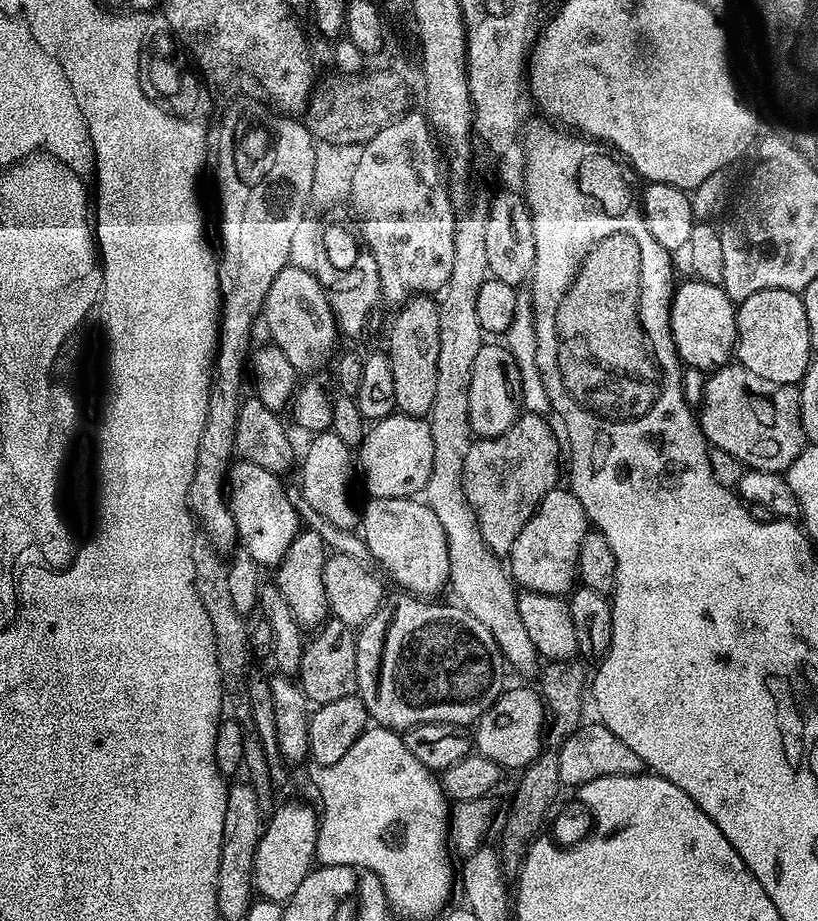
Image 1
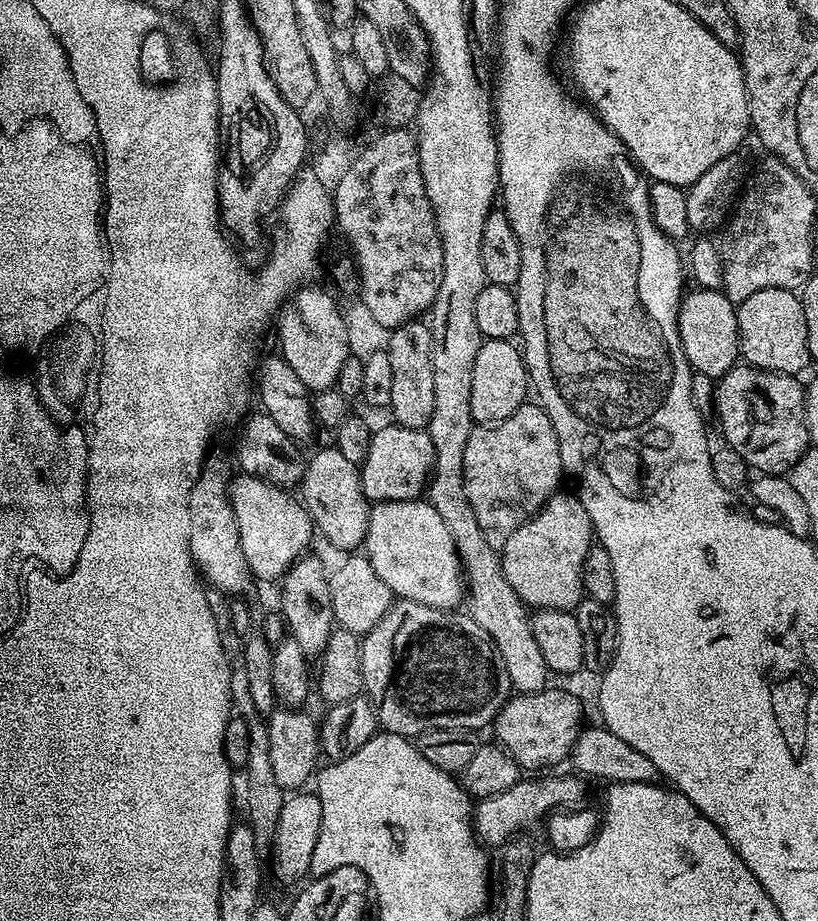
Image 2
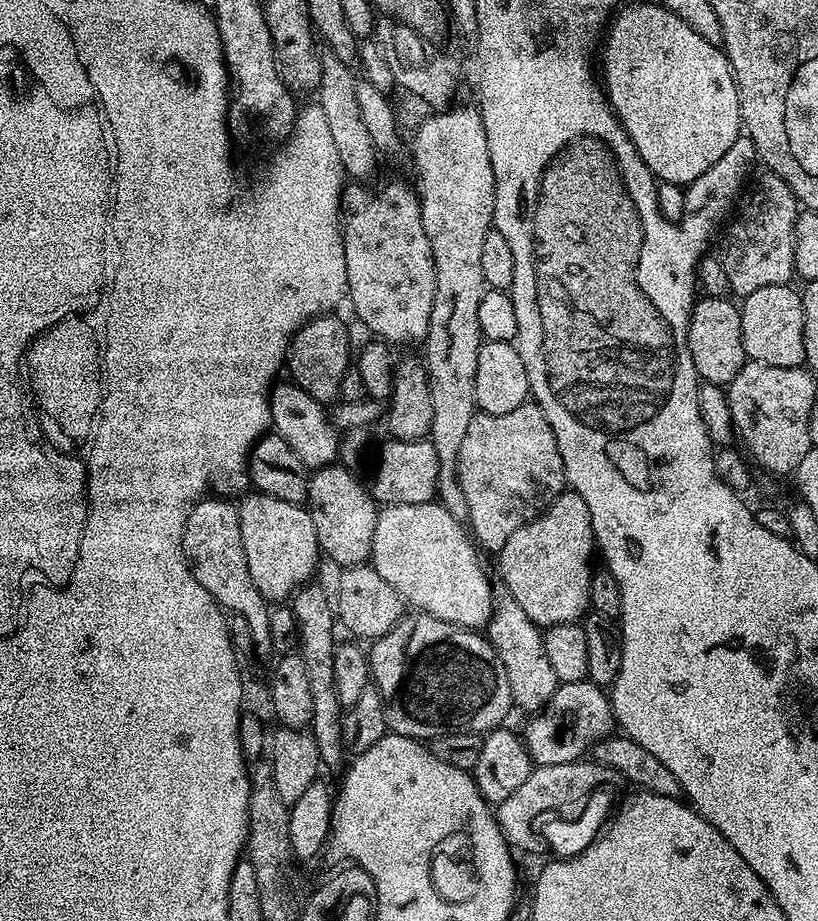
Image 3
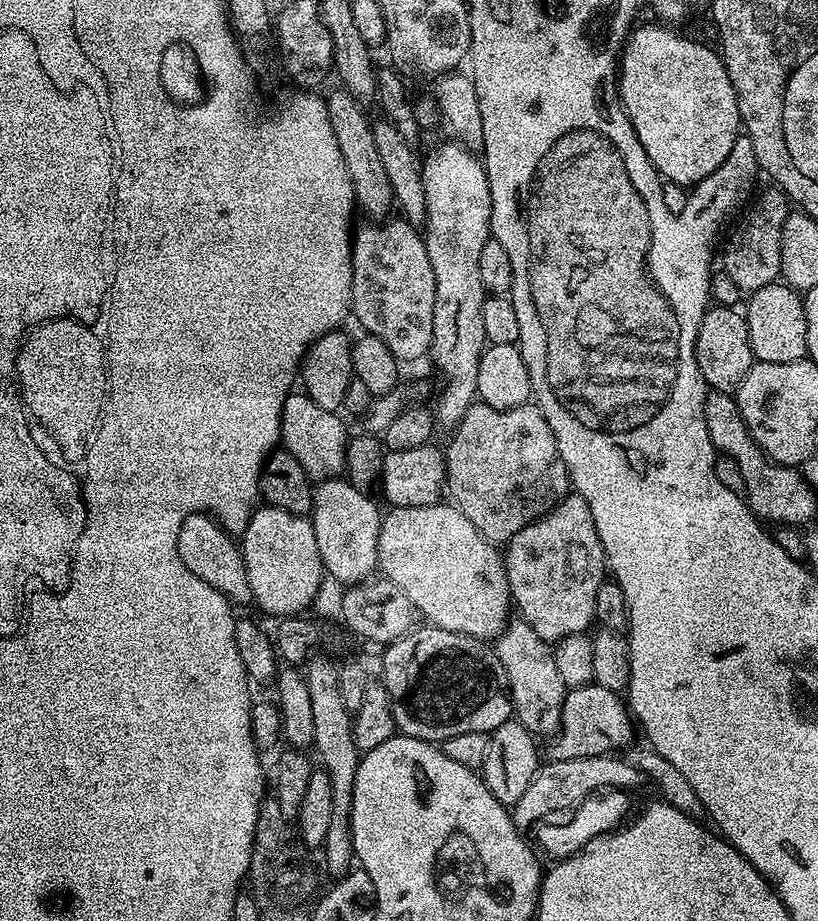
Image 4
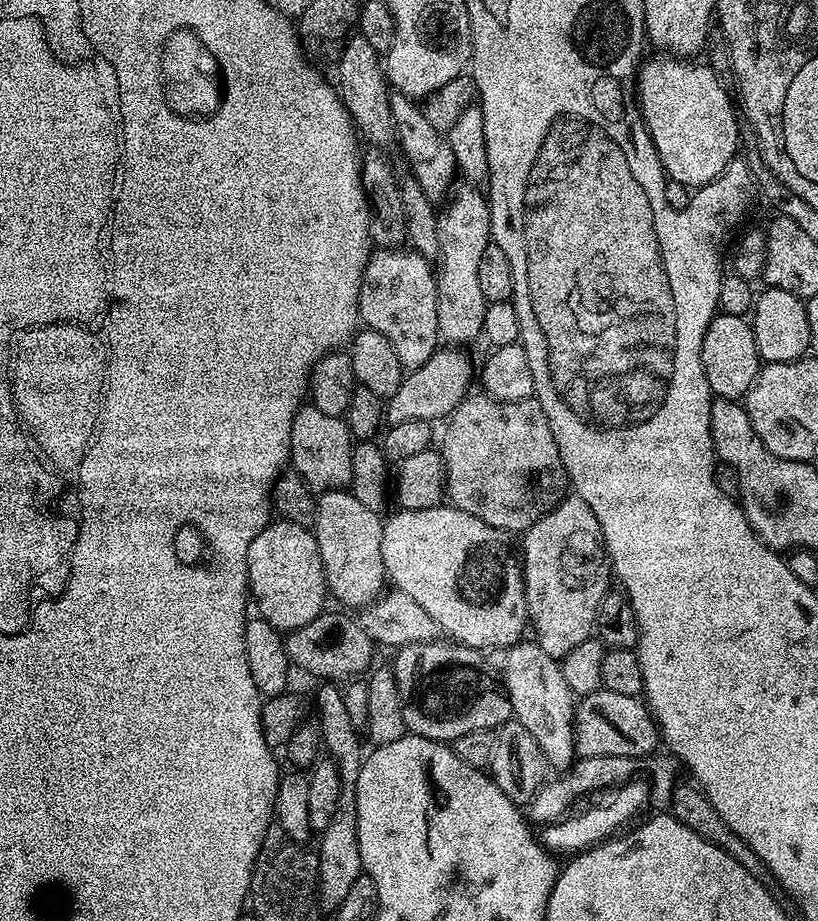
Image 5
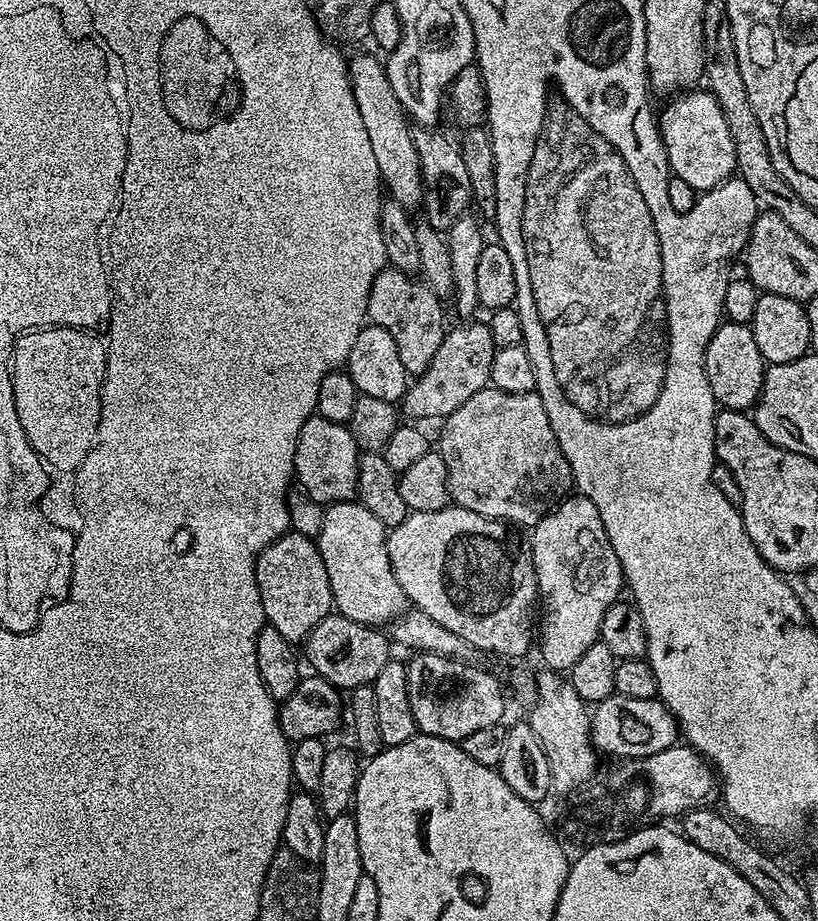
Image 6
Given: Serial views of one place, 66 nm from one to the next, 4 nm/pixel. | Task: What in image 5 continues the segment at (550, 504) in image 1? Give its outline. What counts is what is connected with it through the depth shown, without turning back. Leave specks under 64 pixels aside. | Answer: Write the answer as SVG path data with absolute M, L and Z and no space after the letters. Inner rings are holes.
M565 495L554 510L550 510L534 526L523 532L524 589L531 631L536 631L534 642L552 660L563 660L578 642L586 642L593 635L598 614L598 602L613 583L612 565L604 549L602 530L594 510L586 506L581 496Z

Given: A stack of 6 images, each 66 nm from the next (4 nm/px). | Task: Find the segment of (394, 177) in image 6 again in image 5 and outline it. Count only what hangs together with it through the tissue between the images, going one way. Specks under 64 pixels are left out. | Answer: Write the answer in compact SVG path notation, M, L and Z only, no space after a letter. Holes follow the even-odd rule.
M359 34L349 35L342 46L344 49L340 52L340 61L336 64L335 83L344 108L352 117L359 135L372 143L369 145L384 150L388 143L396 140L396 127L390 118L390 85L384 74L381 53L376 52L374 46L370 46L370 42Z

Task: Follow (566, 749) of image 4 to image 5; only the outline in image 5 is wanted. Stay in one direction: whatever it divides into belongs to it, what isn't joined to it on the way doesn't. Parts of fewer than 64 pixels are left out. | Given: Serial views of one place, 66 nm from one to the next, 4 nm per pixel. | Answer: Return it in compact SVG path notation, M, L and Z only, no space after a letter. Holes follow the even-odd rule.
M607 690L592 692L576 706L576 751L586 756L630 756L648 758L661 743L660 729L647 703L640 696L614 694Z

